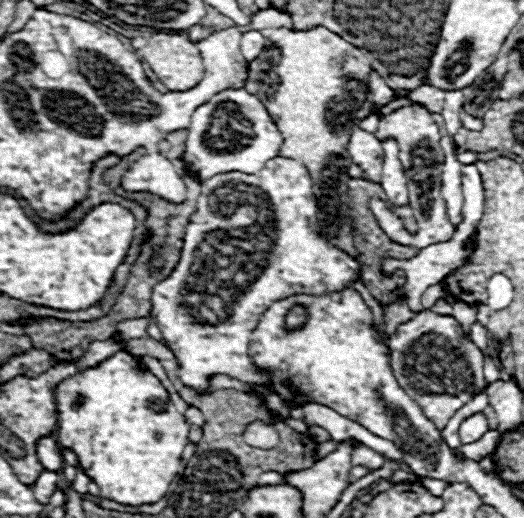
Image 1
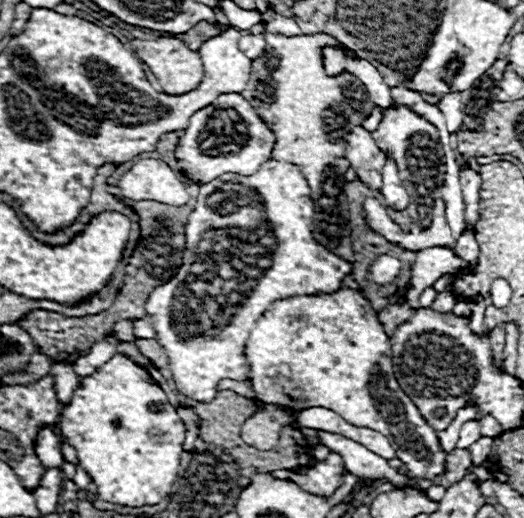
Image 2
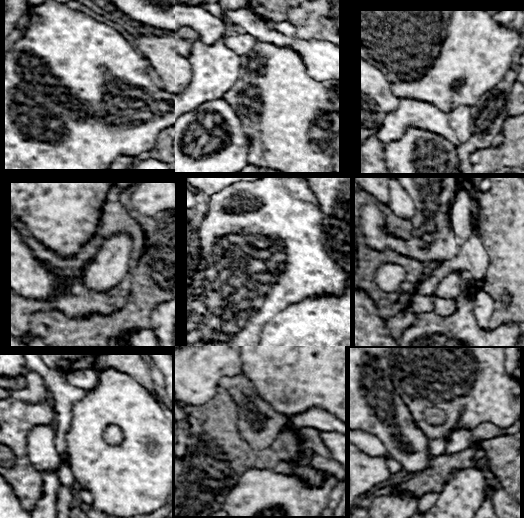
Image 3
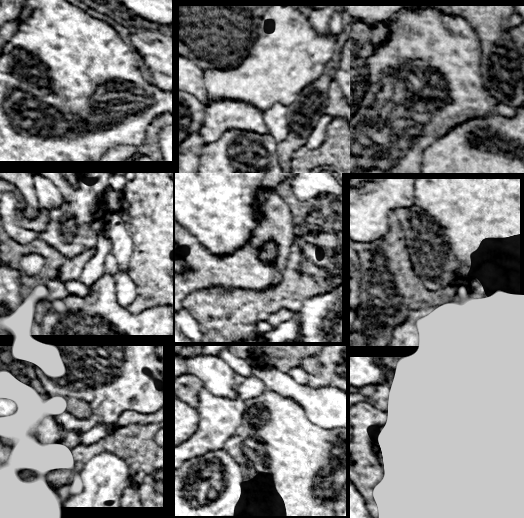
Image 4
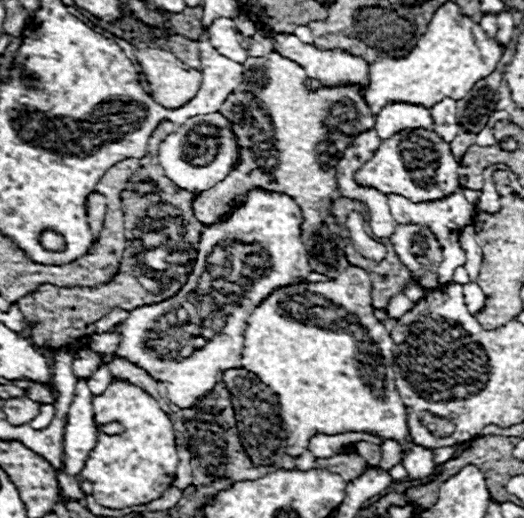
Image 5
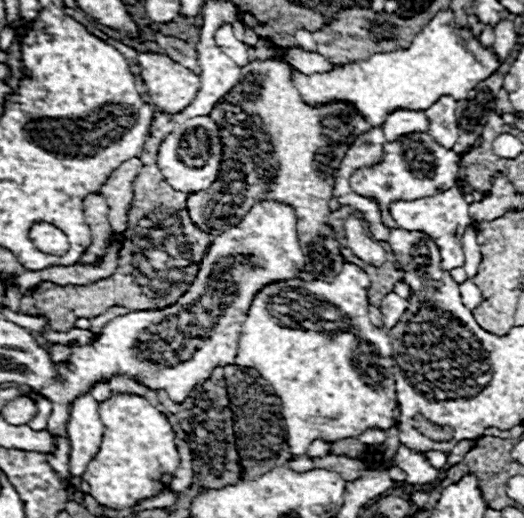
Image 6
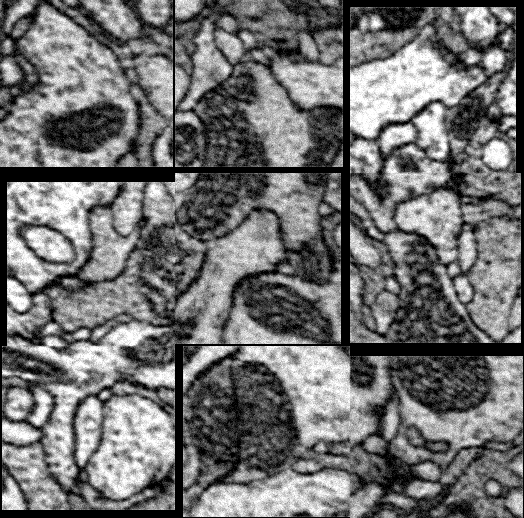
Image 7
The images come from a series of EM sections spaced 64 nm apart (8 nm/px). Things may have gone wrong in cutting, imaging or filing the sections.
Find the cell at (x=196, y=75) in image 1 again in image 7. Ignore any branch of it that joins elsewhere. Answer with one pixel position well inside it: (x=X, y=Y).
(x=167, y=87)

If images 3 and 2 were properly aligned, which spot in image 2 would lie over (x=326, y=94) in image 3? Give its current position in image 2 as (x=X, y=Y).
(x=337, y=95)

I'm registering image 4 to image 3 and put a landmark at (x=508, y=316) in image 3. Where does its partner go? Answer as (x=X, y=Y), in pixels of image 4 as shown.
(x=150, y=300)

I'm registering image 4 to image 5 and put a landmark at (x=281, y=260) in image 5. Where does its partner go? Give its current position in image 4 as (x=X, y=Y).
(x=455, y=92)

